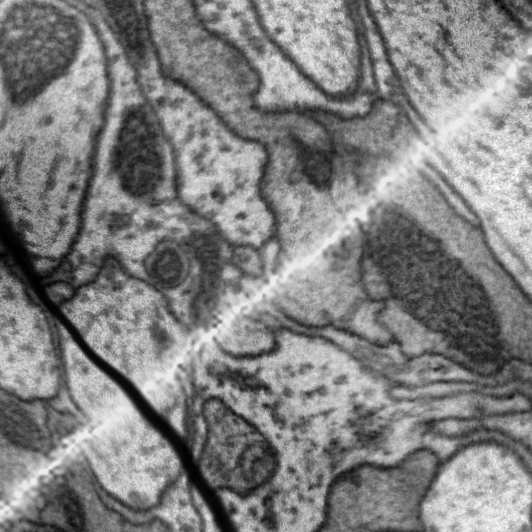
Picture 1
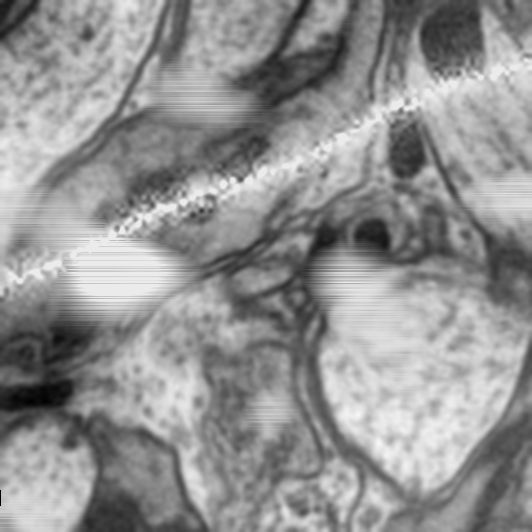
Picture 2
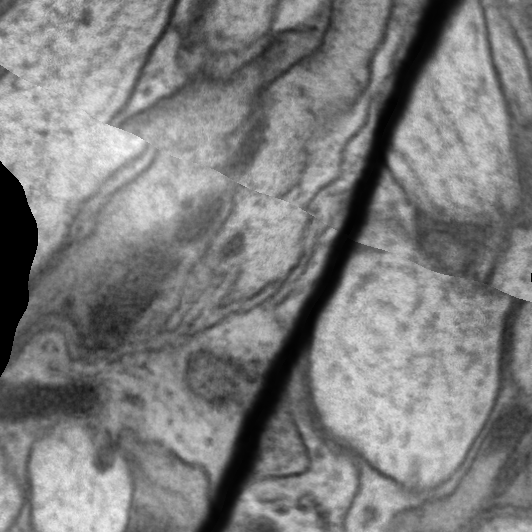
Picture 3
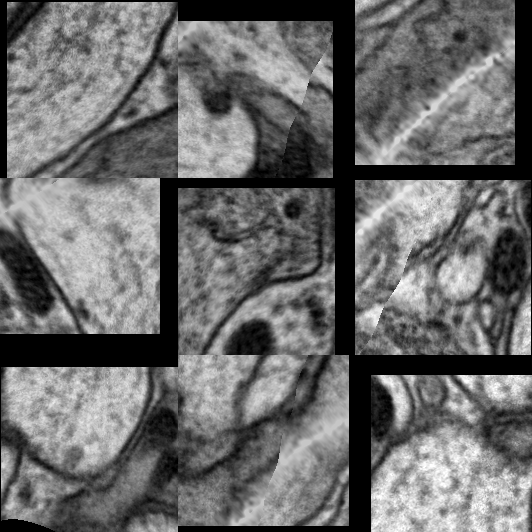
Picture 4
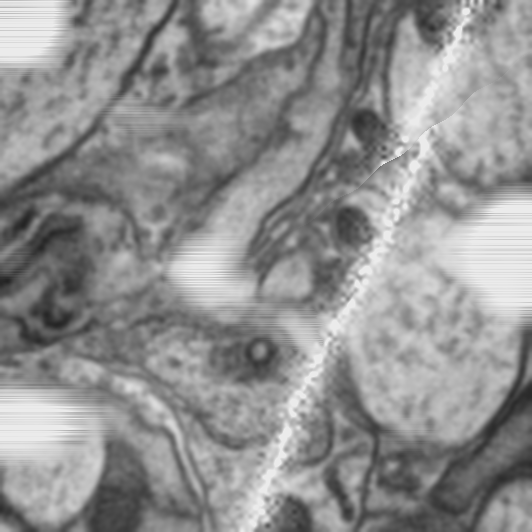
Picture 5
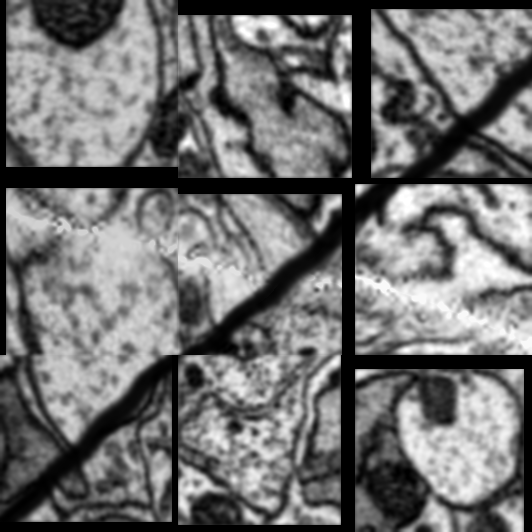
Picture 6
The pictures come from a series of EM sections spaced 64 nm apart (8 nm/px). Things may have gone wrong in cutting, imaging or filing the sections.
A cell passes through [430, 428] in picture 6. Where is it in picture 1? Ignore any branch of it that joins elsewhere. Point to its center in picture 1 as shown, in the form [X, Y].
[480, 513]

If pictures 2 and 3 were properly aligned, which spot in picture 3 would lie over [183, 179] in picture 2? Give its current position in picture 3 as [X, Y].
[232, 196]

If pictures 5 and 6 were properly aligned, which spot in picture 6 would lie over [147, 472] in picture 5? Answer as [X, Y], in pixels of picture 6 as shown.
[360, 455]

